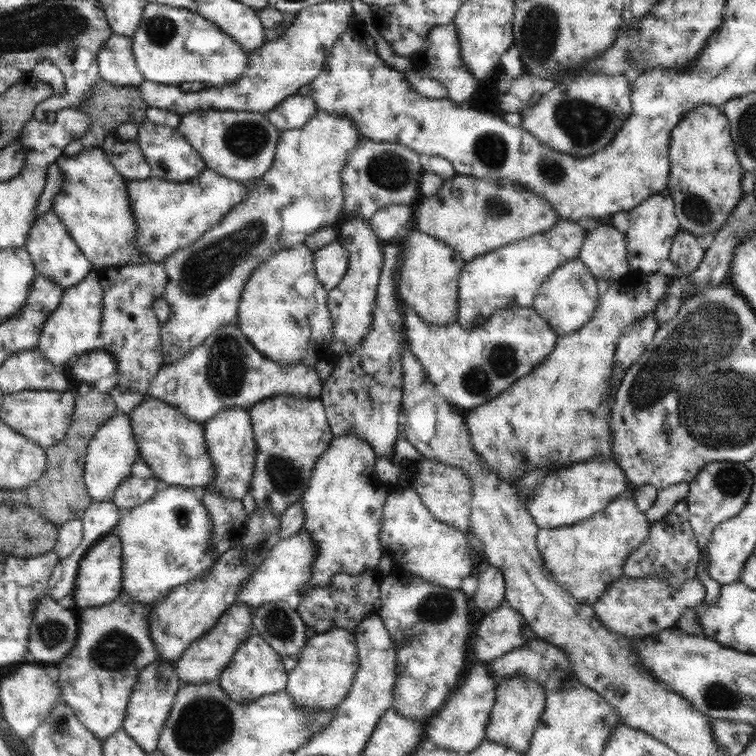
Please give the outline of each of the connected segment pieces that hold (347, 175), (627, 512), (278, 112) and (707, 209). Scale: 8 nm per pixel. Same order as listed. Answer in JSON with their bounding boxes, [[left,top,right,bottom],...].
[[342,138,423,221],[536,491,650,606],[265,92,317,132],[666,104,744,238]]

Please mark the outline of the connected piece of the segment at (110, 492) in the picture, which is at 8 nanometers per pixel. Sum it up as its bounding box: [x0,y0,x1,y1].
[83,410,138,502]

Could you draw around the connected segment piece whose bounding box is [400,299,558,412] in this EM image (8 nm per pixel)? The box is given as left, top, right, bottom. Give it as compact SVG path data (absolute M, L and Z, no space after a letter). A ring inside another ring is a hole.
M400 299L405 341L422 364L434 390L461 411L496 398L518 378L532 372L554 350L557 332L531 307L496 310L482 325L466 330L456 321L438 325L424 321Z

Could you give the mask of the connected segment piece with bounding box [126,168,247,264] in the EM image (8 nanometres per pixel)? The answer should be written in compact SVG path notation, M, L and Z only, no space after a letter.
M210 168L188 182L150 176L144 180L127 180L126 188L130 210L136 218L135 246L149 263L155 264L162 263L176 250L191 246L247 197L243 183L220 176Z

